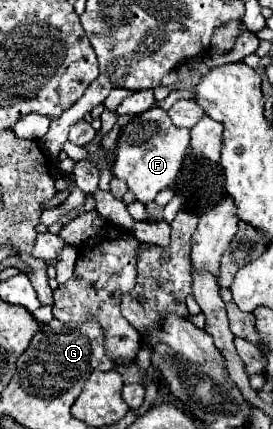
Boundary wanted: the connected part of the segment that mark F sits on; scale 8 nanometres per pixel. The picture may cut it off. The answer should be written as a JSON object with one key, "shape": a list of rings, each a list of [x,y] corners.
{"shape":[[[152,107],[140,115],[136,115],[120,133],[120,139],[118,139],[118,145],[116,145],[116,163],[112,165],[112,173],[114,177],[126,181],[128,189],[136,195],[138,201],[142,203],[148,203],[156,197],[158,191],[166,189],[166,187],[172,187],[180,169],[182,169],[182,161],[186,157],[186,149],[188,149],[188,143],[190,143],[190,133],[188,129],[180,129],[176,127],[170,119],[168,119],[168,113],[162,111],[160,107]]]}

